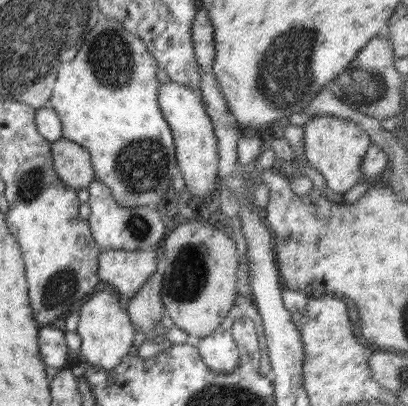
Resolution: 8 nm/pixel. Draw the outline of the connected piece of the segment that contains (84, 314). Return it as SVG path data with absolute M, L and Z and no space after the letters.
M98 292L92 293L90 299L87 299L80 307L80 315L77 333L82 341L79 351L81 360L86 365L106 370L114 369L122 357L129 354L129 349L133 345L135 330L131 325L127 310L119 304L117 297L111 293Z

